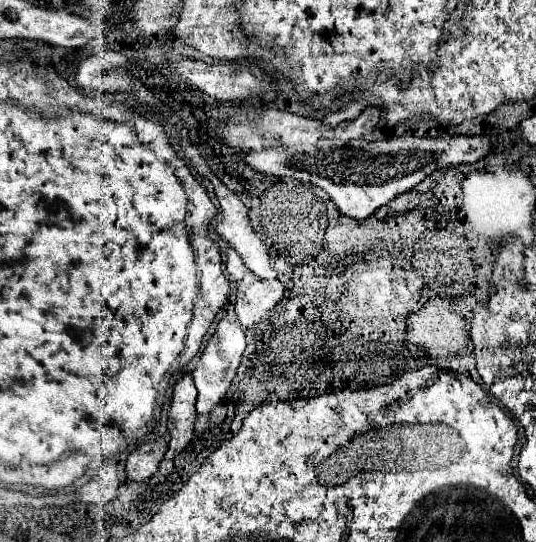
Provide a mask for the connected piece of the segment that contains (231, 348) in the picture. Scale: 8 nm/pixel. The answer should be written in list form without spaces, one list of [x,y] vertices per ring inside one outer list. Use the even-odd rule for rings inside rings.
[[[222,318],[216,326],[216,334],[208,340],[206,350],[202,352],[200,362],[192,372],[194,384],[198,388],[198,402],[196,402],[198,414],[208,414],[224,398],[224,394],[230,388],[232,378],[240,366],[240,358],[242,358],[244,348],[246,348],[246,340],[244,340],[244,332],[242,332],[240,324]]]

